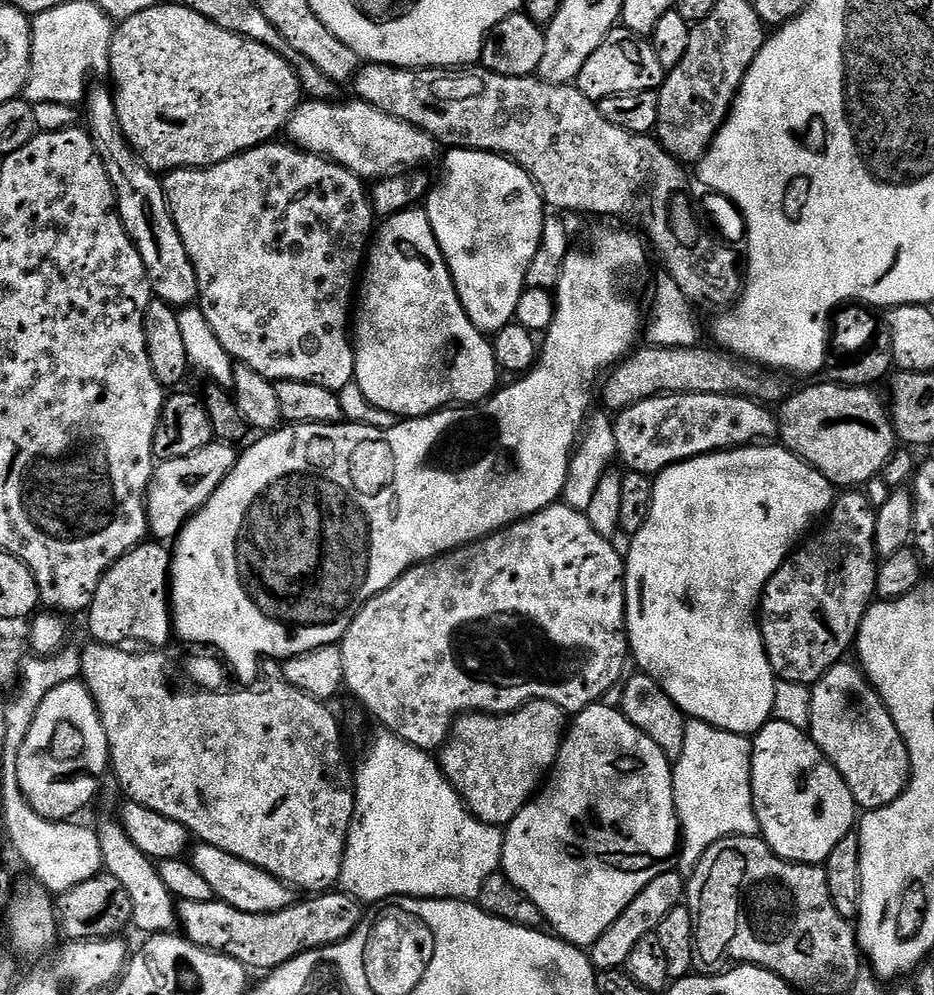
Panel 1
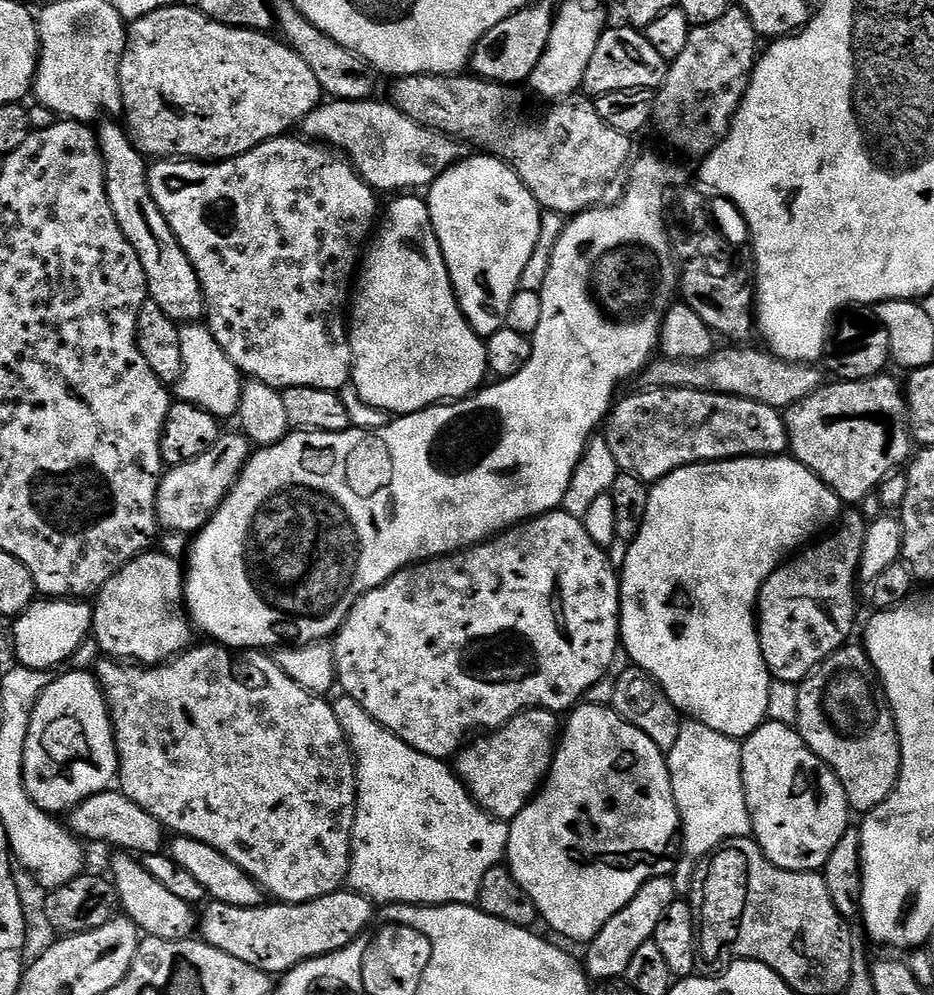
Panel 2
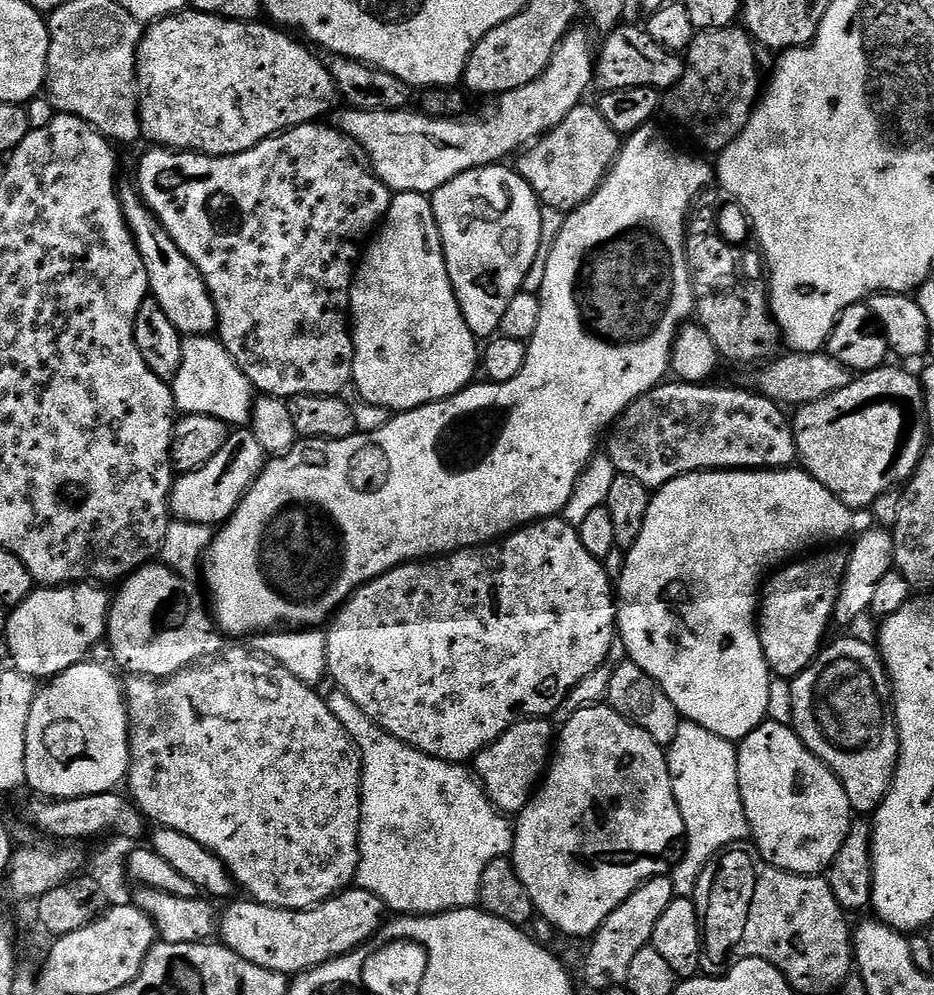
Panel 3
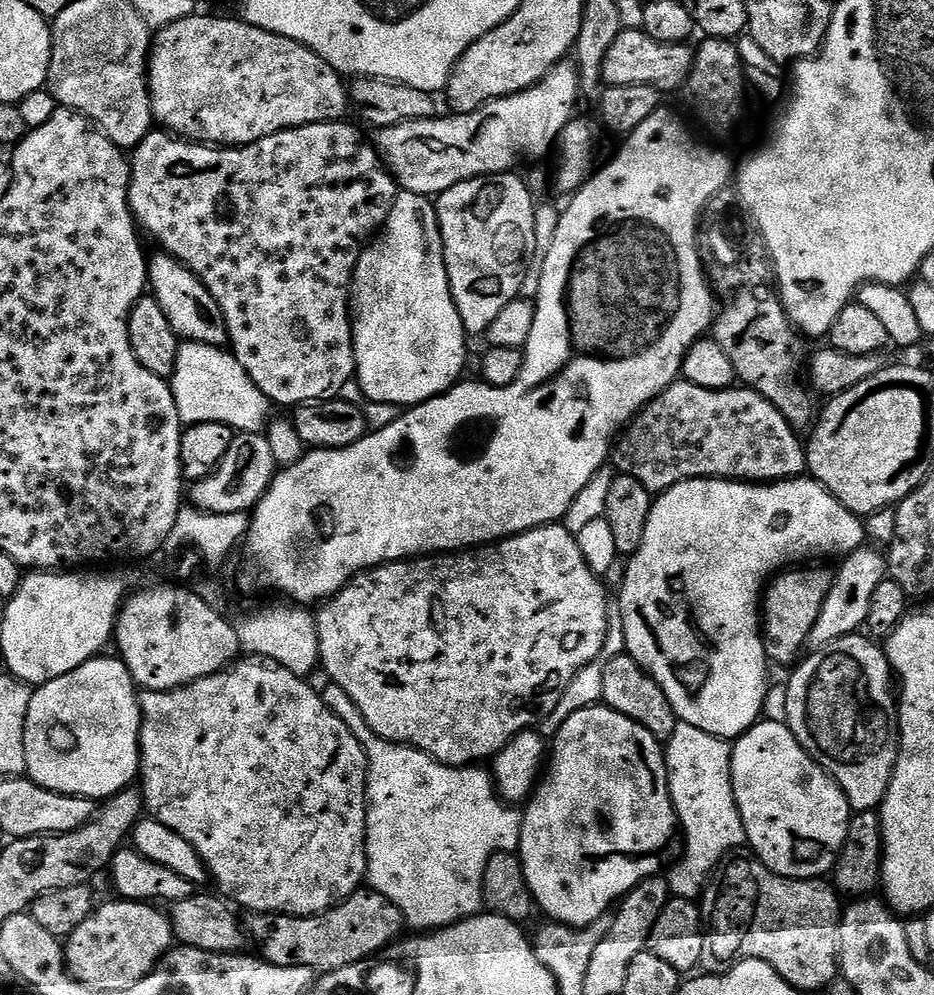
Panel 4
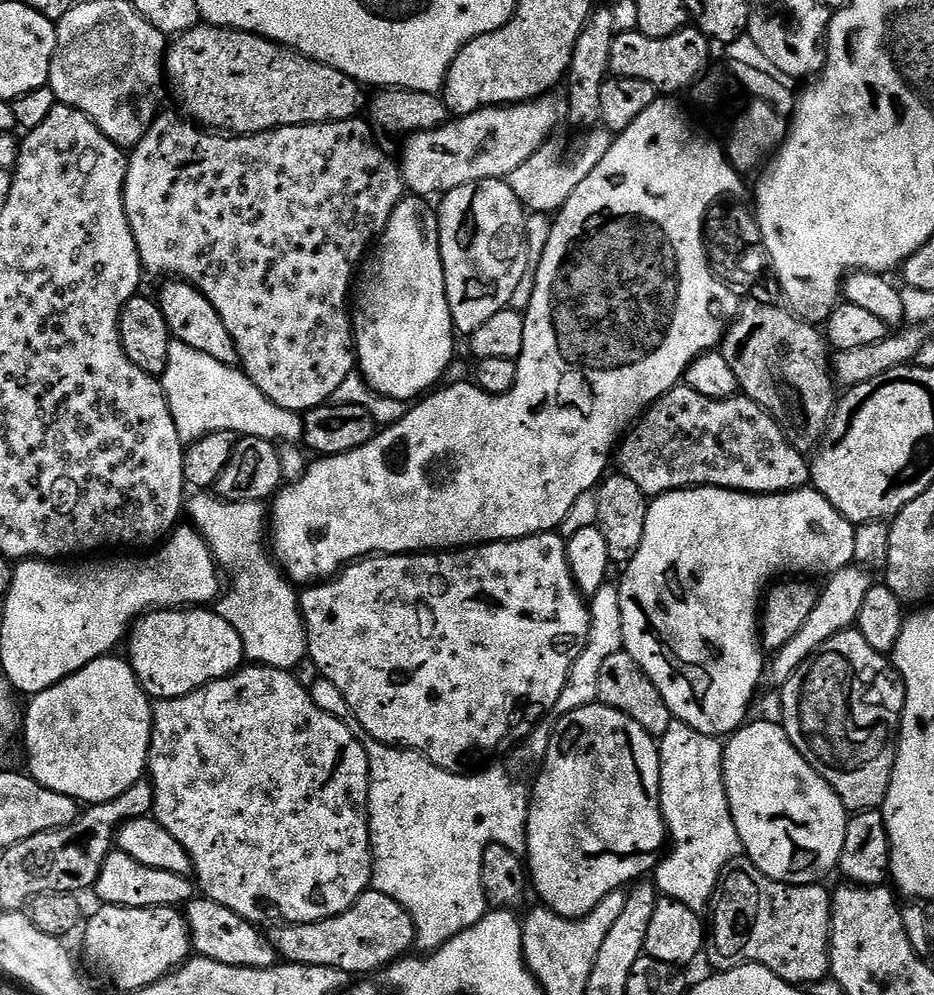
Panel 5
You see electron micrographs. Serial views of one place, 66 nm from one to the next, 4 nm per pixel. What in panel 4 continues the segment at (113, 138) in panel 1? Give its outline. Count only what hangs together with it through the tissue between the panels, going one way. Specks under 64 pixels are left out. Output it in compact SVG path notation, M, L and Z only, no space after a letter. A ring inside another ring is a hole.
M163 250L157 253L148 262L147 287L151 295L156 297L158 306L162 306L170 326L174 326L174 334L184 342L224 348L228 344L228 331L222 310L218 310L218 302L214 302L203 282L181 260Z

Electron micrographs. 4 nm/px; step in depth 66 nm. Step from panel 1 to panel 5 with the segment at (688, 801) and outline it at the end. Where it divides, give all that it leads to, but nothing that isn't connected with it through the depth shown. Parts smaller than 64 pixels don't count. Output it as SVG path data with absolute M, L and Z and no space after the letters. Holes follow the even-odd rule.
M673 719L670 730L658 740L658 812L668 823L673 844L672 853L665 860L661 859L654 869L654 883L661 897L677 900L682 906L703 913L715 897L724 867L742 852L724 785L724 744L717 737L702 734L681 720Z

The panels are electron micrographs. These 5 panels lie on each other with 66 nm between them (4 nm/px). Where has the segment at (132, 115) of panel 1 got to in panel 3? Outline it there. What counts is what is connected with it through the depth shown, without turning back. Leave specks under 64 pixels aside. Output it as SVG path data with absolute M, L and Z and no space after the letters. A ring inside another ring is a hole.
M185 10L157 20L155 24L147 25L146 31L140 37L140 45L136 51L140 131L145 141L153 140L151 142L153 145L162 148L171 148L182 152L200 152L204 156L233 156L242 154L246 150L258 146L263 140L280 135L281 132L288 132L291 128L324 118L324 115L331 110L332 103L338 100L336 83L332 81L332 76L328 73L327 63L323 59L320 61L311 52L313 49L307 43L299 44L295 40L295 38L297 39L295 35L289 34L271 23L268 23L269 25L260 23L247 20L227 20L225 16L211 16L209 12Z

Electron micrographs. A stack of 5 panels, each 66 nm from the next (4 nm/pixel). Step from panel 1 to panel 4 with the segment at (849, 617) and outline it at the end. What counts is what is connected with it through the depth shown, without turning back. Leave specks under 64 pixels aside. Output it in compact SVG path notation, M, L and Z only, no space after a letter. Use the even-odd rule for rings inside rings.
M796 566L781 571L763 593L762 635L764 649L773 665L797 663L800 647L807 645L810 630L814 630L814 622L818 622L818 614L822 614L822 602L826 602L826 594L830 594L833 569L812 567L816 566Z

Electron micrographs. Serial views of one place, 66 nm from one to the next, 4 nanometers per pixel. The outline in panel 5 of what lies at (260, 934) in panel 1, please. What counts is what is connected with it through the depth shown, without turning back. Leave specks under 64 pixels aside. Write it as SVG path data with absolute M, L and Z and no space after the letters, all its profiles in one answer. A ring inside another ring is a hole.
M369 890L363 892L354 906L334 918L305 924L281 923L267 933L277 957L285 964L330 966L349 974L372 974L413 951L416 927L410 914L394 898Z

